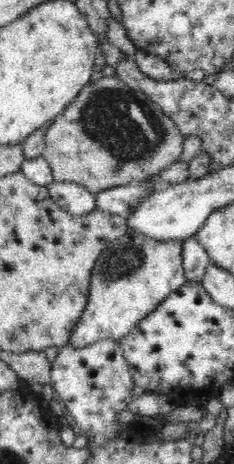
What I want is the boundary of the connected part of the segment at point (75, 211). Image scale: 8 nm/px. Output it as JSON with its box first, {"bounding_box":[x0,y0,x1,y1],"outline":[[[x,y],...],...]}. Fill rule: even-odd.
{"bounding_box":[49,181,96,216],"outline":[[[52,181],[49,196],[60,207],[74,216],[96,210],[96,195],[74,181]]]}

